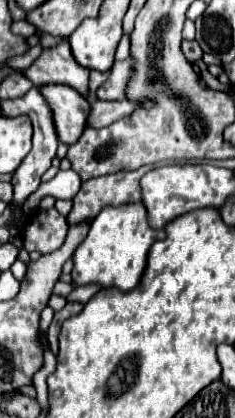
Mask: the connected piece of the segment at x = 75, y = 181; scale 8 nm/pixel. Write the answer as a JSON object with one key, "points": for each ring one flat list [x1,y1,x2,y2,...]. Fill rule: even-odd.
{"points":[[59,170,57,176,49,182,41,182,41,186,37,188,37,192,33,196,29,196,29,202,23,206,23,212,33,214,39,208,39,202,45,196,53,196,53,198,63,198,63,200,71,200,77,190,81,186,81,178,73,172,73,170]]}

